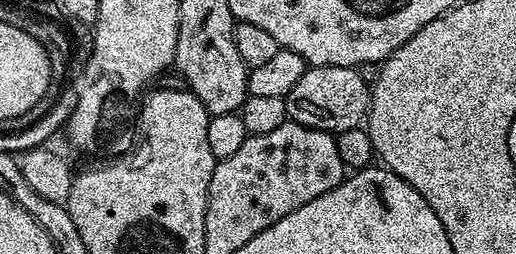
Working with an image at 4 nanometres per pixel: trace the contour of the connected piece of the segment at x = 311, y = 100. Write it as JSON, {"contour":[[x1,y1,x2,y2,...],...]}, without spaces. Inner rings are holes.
{"contour":[[314,65,305,68,302,79,288,92,288,115,299,125,321,129,333,135,361,128,370,104,370,85,363,72,337,65]]}

